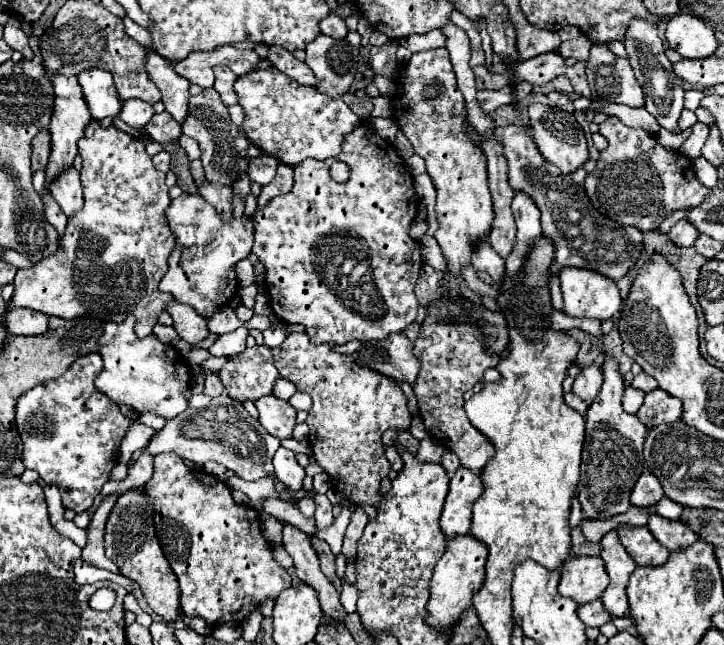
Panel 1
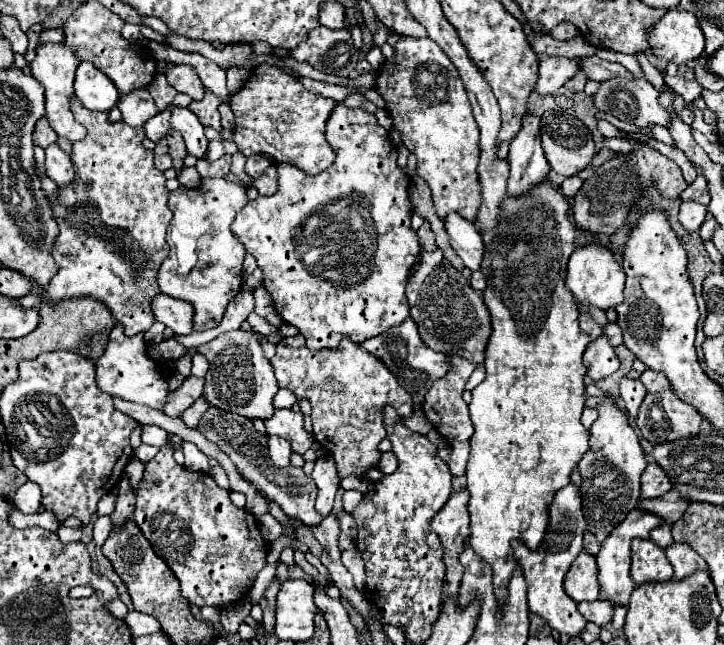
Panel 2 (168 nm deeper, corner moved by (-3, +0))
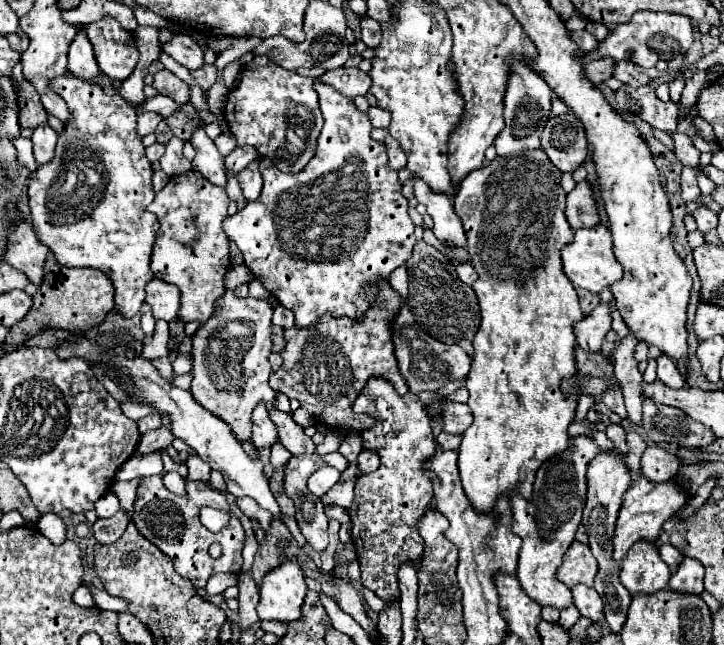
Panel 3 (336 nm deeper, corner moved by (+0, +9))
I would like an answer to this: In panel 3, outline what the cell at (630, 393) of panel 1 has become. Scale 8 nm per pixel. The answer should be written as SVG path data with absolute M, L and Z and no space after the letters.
M627 334L617 350L613 352L613 360L615 360L615 378L621 384L623 390L623 398L625 398L625 408L629 412L629 422L631 424L641 424L641 384L643 384L643 374L637 368L637 360L633 358L635 346L637 346L637 336L635 334Z

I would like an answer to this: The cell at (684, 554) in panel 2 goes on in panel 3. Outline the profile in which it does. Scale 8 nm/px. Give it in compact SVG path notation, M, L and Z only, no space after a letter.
M685 558L677 572L669 580L669 590L681 592L681 594L701 594L703 588L703 566L697 564L693 558Z

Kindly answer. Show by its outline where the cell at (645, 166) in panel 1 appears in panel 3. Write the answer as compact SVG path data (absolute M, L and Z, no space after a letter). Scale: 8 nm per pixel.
M581 182L575 186L573 192L567 194L567 206L565 206L565 216L567 222L573 230L579 228L593 228L599 224L599 214L597 214L597 204L591 194L589 182Z

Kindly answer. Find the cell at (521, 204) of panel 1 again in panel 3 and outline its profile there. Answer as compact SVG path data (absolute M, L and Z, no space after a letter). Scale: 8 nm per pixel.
M509 58L509 80L507 80L507 90L505 90L505 128L497 134L495 138L495 148L499 156L509 156L509 154L521 154L527 150L539 148L539 136L545 128L549 110L551 110L551 98L553 92L547 86L547 82L535 74L531 68L527 68L523 62Z

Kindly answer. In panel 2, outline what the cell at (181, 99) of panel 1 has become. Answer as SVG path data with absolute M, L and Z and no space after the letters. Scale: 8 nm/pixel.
M170 107L172 111L172 127L176 131L180 131L180 135L184 137L186 149L190 155L194 155L196 159L202 159L208 147L208 139L204 135L204 127L200 125L198 117L188 109L188 107Z

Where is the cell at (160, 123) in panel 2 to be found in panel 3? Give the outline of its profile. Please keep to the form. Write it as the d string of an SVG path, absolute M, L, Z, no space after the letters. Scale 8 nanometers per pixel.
M139 112L137 114L137 132L141 136L151 134L151 132L155 132L159 122L161 122L161 116L157 116L155 112Z

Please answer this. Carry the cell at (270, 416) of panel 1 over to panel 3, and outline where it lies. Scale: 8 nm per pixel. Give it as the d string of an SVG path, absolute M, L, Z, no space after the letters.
M271 408L269 418L277 428L279 442L291 452L291 456L313 454L315 452L313 440L303 432L303 428L299 424L295 424L291 414L285 414L285 412L279 412L277 408Z

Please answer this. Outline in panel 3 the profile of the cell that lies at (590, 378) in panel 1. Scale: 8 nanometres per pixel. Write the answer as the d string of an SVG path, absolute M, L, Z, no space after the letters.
M599 304L589 316L573 324L577 344L585 352L601 352L605 334L611 330L611 312L613 304Z

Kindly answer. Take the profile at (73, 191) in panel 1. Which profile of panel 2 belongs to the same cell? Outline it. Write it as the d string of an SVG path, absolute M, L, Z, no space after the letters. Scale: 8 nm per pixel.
M50 145L46 149L46 175L58 187L68 187L74 181L74 165L58 145Z

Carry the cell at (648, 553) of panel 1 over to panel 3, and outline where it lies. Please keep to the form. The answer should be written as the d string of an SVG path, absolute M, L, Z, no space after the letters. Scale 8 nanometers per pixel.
M637 542L621 560L621 582L631 594L655 594L667 588L669 566L661 560L657 546Z

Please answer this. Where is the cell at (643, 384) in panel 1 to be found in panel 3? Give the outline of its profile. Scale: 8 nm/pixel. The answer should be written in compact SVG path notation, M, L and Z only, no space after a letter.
M659 356L657 358L657 378L667 384L669 388L681 388L685 386L683 374L677 370L677 364L669 356Z

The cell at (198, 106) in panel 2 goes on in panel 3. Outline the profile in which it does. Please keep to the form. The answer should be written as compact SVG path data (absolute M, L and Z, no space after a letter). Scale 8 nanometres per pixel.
M205 64L205 66L197 68L197 70L193 70L191 74L193 74L193 78L199 82L199 86L201 86L203 90L211 88L213 82L217 80L217 68L215 68L215 66L209 66L209 64Z

